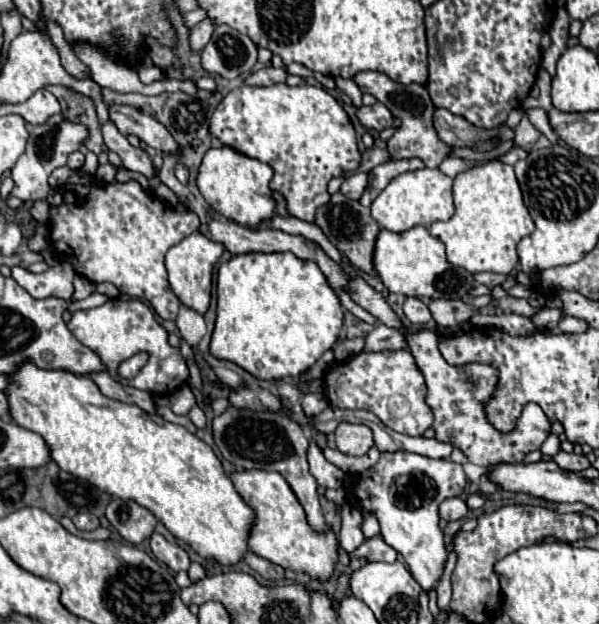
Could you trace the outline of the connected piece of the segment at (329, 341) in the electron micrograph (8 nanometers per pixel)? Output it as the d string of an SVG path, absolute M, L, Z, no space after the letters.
M238 254L218 268L218 318L210 342L216 358L236 362L252 376L262 380L282 380L304 374L326 350L336 344L342 330L342 304L338 294L328 286L316 262L304 262L294 254Z

